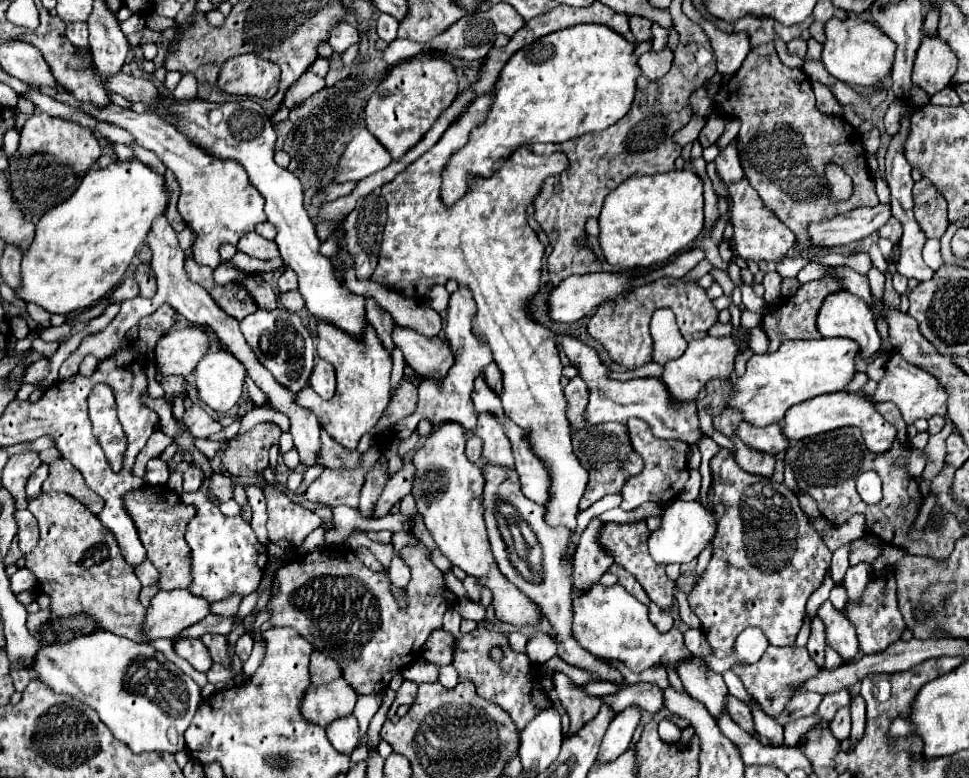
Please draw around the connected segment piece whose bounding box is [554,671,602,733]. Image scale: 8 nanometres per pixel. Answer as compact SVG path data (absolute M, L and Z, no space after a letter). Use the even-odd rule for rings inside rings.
M558 671L554 673L554 685L556 685L562 707L570 715L570 733L576 733L580 727L584 727L590 719L598 715L602 697L588 695L584 687L576 685L568 675Z

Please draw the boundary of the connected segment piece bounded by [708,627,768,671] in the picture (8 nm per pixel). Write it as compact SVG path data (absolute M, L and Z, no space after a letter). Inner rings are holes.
M750 627L744 633L740 633L734 653L730 657L726 657L726 659L712 657L708 661L708 667L712 671L726 671L736 663L756 663L762 657L762 653L766 651L766 647L768 647L768 639L764 637L764 633L756 627Z

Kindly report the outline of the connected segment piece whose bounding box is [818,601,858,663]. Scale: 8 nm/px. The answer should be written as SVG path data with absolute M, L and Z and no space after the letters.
M826 601L818 609L818 617L826 627L826 643L842 655L844 663L852 661L852 657L858 653L858 639L856 627L852 627L848 615L844 615L844 611L840 609L834 609L832 603Z

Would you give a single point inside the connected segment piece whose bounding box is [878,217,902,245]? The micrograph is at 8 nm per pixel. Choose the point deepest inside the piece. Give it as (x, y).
(892, 230)

